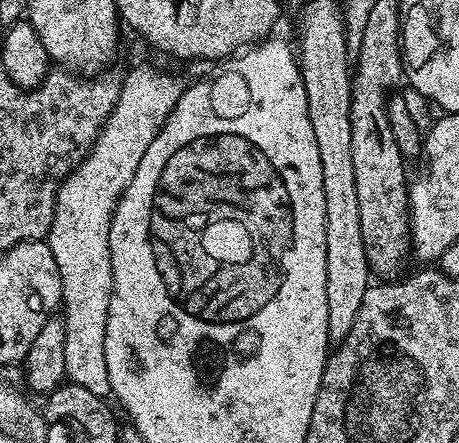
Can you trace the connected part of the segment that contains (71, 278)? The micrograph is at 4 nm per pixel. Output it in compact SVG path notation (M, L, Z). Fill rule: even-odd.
M139 65L136 69L128 71L127 78L122 78L117 103L105 127L100 131L95 146L87 153L87 158L59 186L53 223L45 238L47 246L53 251L53 259L57 259L63 288L61 320L65 327L66 380L77 387L83 387L85 391L93 391L93 395L104 399L112 396L109 371L105 367L105 323L109 315L109 299L113 287L109 243L111 220L115 215L115 205L119 202L120 195L126 191L133 175L137 175L137 167L141 167L141 159L145 159L149 143L153 143L161 127L165 127L173 107L177 107L181 99L184 88L184 82L179 82L175 77L162 77L151 65Z

